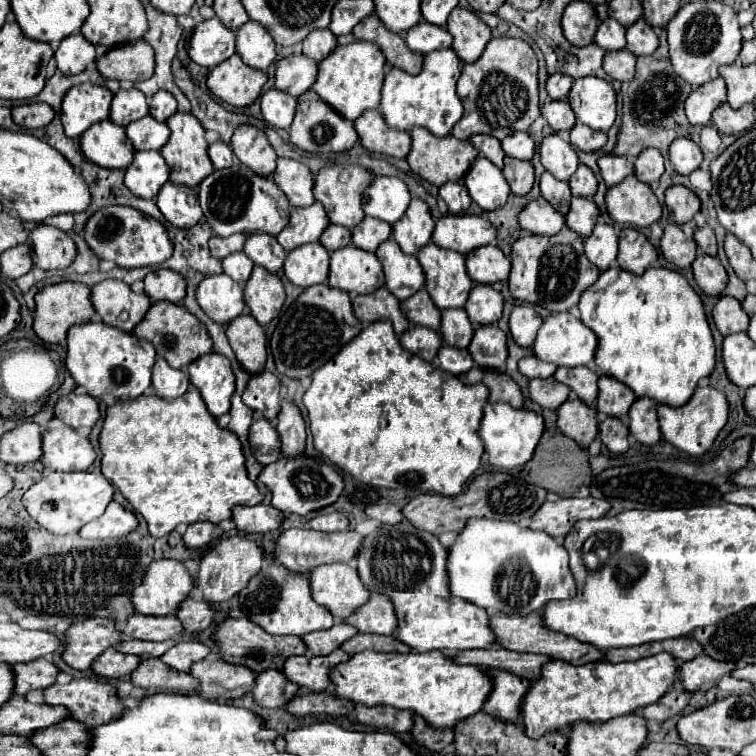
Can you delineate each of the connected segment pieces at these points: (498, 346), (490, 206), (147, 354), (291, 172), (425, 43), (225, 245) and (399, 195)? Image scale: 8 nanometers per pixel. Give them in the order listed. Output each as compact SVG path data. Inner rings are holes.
M483 325L475 331L469 353L479 367L505 371L507 335L497 325Z
M479 155L465 177L465 187L469 189L471 199L483 209L493 211L503 207L509 197L509 183L501 169L497 169L487 157Z
M93 319L83 325L73 325L67 335L65 367L73 381L89 395L113 395L117 399L135 399L151 385L151 367L155 363L155 349L149 341L141 341L131 333L105 325Z
M279 159L273 181L287 195L293 207L307 207L313 199L313 175L309 167L295 159Z
M427 21L411 27L407 31L405 41L407 41L411 51L423 53L423 55L427 55L431 51L437 51L437 49L443 49L443 47L451 47L451 43L453 43L451 33L447 33L445 27L431 25Z
M229 235L229 237L211 237L209 239L209 249L211 249L211 255L217 257L217 259L223 259L225 255L231 255L231 253L237 253L243 249L243 243L245 243L245 235Z
M377 177L375 183L365 193L365 215L377 217L393 225L405 215L409 201L411 195L403 179Z

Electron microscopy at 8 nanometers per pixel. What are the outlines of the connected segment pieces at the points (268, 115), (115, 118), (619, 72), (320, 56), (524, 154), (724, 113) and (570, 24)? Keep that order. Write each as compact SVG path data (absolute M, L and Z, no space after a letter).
M271 89L261 97L261 111L267 123L279 129L287 129L295 117L297 99L289 97L289 93Z
M121 89L113 95L113 103L111 103L111 121L127 127L129 123L145 117L149 113L149 105L145 95L139 89Z
M627 49L621 51L607 51L603 59L603 69L611 79L617 81L631 81L635 77L635 55Z
M329 29L313 31L303 41L303 53L317 63L321 63L335 47L337 47L337 37L333 37L333 33L329 33Z
M527 131L507 135L507 137L501 141L501 145L503 145L503 151L505 151L509 157L515 157L515 159L531 161L533 155L535 155L535 141L533 141L533 137L531 137Z
M723 103L713 111L713 123L725 135L745 133L755 123L755 107L747 103L741 109L731 109L727 103Z
M573 1L567 5L565 13L563 13L563 33L565 37L577 45L577 47L585 47L589 43L593 43L593 33L597 33L597 15L595 15L595 7L587 1Z

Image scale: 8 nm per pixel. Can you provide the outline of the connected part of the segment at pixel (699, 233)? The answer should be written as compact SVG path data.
M705 225L705 227L701 227L701 229L695 231L695 241L697 241L697 245L699 245L699 249L701 249L703 253L707 253L707 255L717 255L715 231L713 231L709 225Z

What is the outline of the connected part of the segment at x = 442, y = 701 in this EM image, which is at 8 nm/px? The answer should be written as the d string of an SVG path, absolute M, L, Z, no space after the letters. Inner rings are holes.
M361 651L349 661L335 665L331 671L335 695L365 707L389 705L395 709L409 709L423 717L433 729L453 729L457 721L481 711L491 693L491 679L473 665L455 665L441 651L429 653L375 653Z

